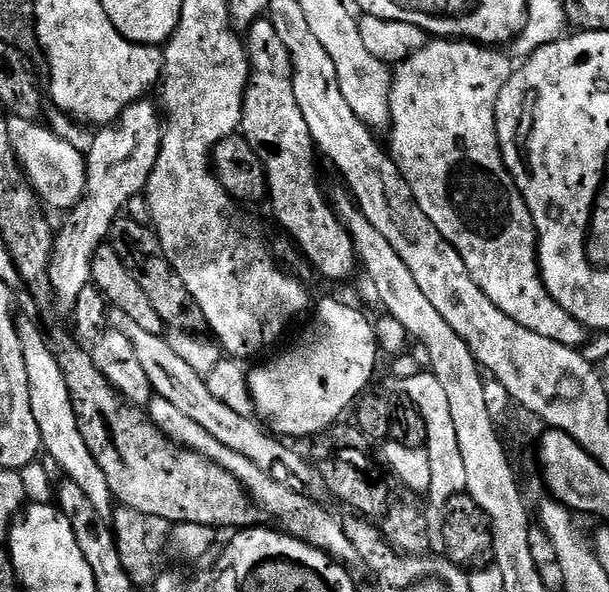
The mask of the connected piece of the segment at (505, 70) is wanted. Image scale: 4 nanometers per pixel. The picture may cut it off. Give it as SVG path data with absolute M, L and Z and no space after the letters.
M443 37L438 41L430 42L425 49L413 53L413 57L398 64L394 68L391 81L391 121L389 124L391 147L389 143L389 154L401 169L409 189L413 189L413 197L417 201L417 205L421 205L425 217L429 217L429 221L433 221L433 225L437 225L441 237L445 237L445 241L449 241L449 245L453 245L453 249L457 249L457 253L461 253L473 281L477 281L477 285L481 285L485 297L489 297L489 301L493 301L493 305L497 305L497 309L501 309L503 313L509 313L509 317L513 317L513 321L517 321L517 325L525 325L525 329L533 329L533 333L541 333L541 337L549 337L549 341L557 341L566 347L579 349L588 342L588 328L582 327L574 317L565 313L565 309L553 299L547 291L547 286L543 283L543 277L539 274L539 249L535 222L529 213L529 205L523 200L522 193L517 189L515 178L512 177L505 165L503 150L499 147L495 110L497 109L497 101L501 97L501 89L505 89L513 70L513 64L499 51L502 50L492 49L490 46L480 45L474 41L452 41L450 38Z

